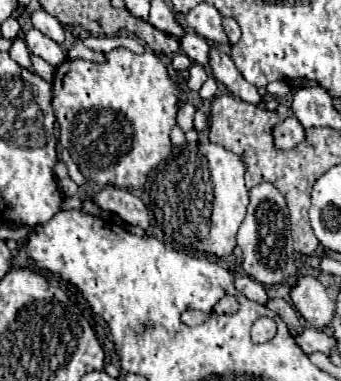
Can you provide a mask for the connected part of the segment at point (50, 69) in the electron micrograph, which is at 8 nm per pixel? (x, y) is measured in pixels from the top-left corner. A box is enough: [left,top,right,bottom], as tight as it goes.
[31,56,55,80]

